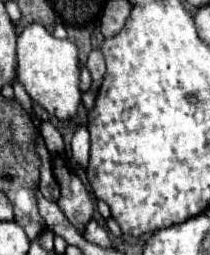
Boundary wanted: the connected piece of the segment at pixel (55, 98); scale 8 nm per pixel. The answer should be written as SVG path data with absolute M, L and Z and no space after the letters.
M29 24L17 36L17 80L23 84L33 102L41 104L49 116L71 118L81 102L77 46L71 40L59 40L41 24Z

